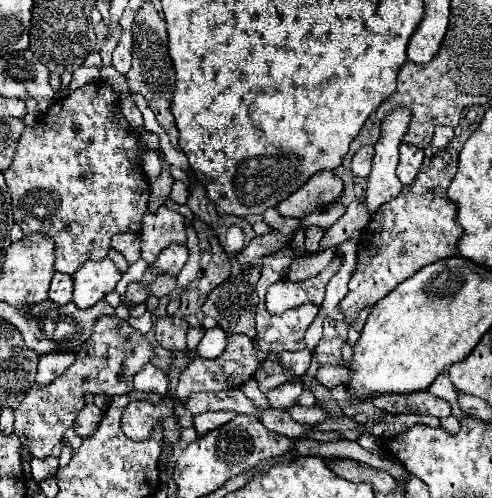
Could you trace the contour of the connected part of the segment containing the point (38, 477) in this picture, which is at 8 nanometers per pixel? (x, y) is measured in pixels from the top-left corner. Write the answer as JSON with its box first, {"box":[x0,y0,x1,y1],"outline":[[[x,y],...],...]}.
{"box":[31,456,59,482],"outline":[[[49,456],[49,458],[43,458],[43,460],[33,458],[31,468],[33,468],[33,480],[41,482],[45,478],[51,478],[59,470],[59,460],[55,456]]]}

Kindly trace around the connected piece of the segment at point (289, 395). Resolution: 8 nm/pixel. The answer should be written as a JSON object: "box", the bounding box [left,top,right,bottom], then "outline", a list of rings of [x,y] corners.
{"box":[267,378,303,410],"outline":[[[293,378],[291,382],[285,382],[285,384],[281,384],[279,388],[271,390],[271,392],[267,394],[267,398],[269,398],[269,404],[271,404],[273,408],[289,410],[289,408],[293,408],[293,406],[297,404],[301,392],[303,392],[301,378]]]}

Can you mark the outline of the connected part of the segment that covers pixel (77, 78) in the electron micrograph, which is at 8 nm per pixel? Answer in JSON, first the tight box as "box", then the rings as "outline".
{"box":[65,66,101,94],"outline":[[[81,66],[74,70],[72,79],[65,94],[70,94],[73,90],[80,88],[88,83],[99,82],[101,80],[100,69],[97,67]]]}

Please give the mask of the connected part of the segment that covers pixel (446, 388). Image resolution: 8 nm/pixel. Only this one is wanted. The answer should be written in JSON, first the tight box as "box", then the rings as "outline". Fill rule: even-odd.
{"box":[428,372,467,421],"outline":[[[447,372],[439,374],[428,388],[428,391],[437,397],[447,400],[449,404],[451,404],[451,414],[459,421],[467,417],[467,415],[459,408],[457,394]]]}

